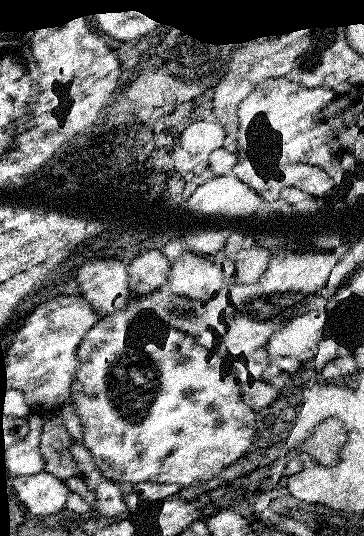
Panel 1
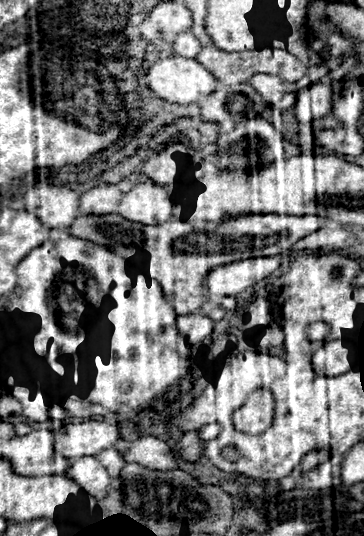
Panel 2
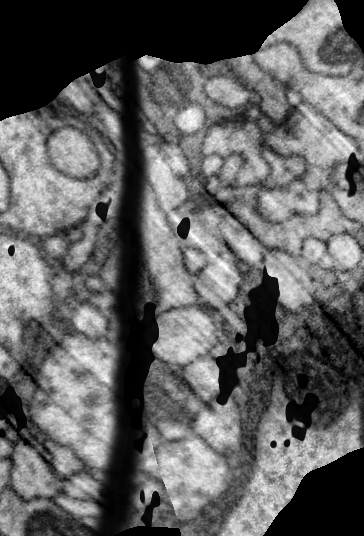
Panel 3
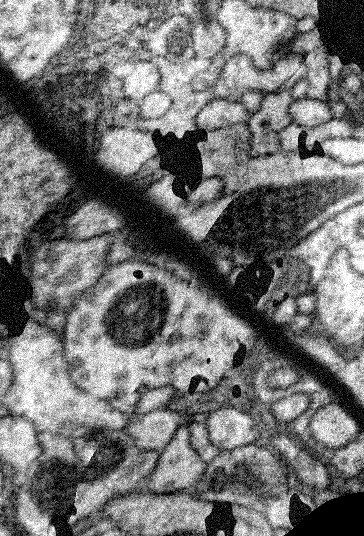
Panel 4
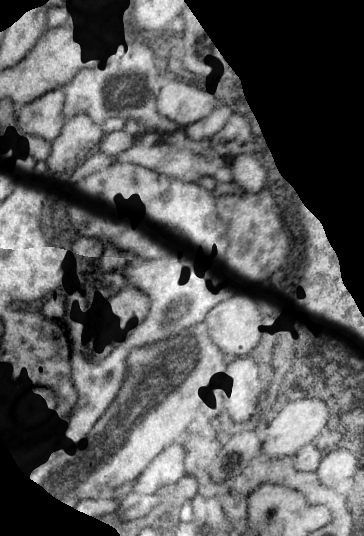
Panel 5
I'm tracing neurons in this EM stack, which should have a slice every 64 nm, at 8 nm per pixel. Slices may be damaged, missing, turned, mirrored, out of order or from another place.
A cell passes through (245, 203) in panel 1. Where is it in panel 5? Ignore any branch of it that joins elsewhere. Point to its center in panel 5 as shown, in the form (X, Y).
(297, 424)

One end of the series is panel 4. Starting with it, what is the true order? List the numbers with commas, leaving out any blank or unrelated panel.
4, 3, 5, 2, 1

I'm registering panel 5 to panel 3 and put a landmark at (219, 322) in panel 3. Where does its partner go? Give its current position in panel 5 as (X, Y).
(261, 354)

